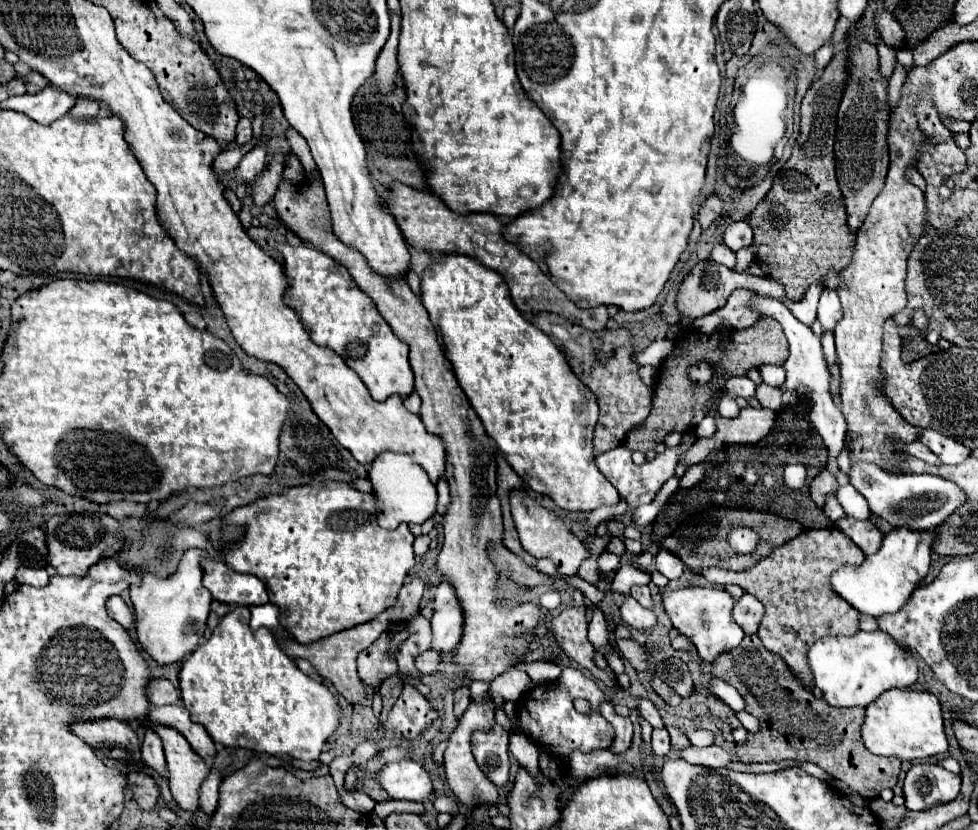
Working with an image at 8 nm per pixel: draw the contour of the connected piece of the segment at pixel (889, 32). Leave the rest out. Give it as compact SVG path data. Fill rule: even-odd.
M878 12L875 14L874 20L878 24L878 30L880 30L880 36L884 40L886 46L890 48L904 48L906 42L904 42L904 30L902 26L898 24L898 20L888 14L888 12Z

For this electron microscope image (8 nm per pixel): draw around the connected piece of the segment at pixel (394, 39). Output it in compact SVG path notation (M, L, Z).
M392 14L392 32L390 32L388 42L376 60L376 72L374 72L374 78L378 82L380 92L388 92L394 88L394 76L398 72L398 60L396 60L396 56L398 56L398 34L400 34L400 16Z

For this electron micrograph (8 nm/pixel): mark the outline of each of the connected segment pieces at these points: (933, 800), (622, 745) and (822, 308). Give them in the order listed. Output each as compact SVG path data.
M914 764L904 778L904 800L908 810L928 810L954 800L960 792L960 776L944 770L940 764Z
M604 702L600 706L600 714L612 724L614 728L614 742L610 744L610 750L612 752L626 752L630 742L632 742L632 722L630 718L622 718L614 712L612 704L610 702Z
M826 288L818 302L818 320L820 320L822 328L834 330L836 320L840 320L840 312L842 312L842 306L840 306L840 298L838 298L836 290Z

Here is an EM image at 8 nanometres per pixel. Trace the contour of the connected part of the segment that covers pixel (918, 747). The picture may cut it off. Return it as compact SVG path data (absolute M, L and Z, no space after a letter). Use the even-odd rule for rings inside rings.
M892 688L886 690L878 700L866 706L866 716L862 724L862 742L872 754L894 756L902 764L922 758L932 758L948 750L948 740L944 732L944 718L940 702L930 692Z

